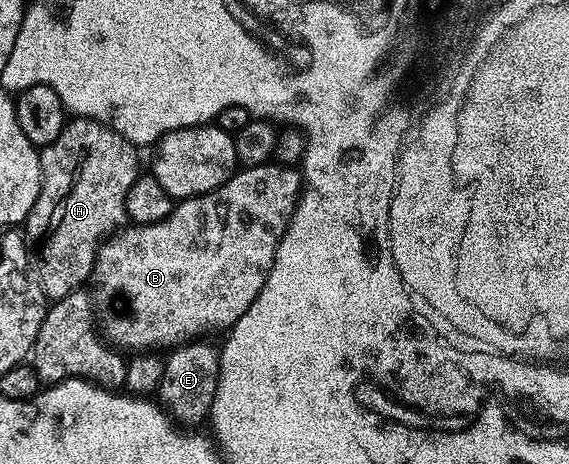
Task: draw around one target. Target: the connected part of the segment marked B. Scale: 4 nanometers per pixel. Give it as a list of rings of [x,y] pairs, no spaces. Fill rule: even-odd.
[[[265,164],[247,166],[239,169],[226,183],[212,192],[202,194],[199,198],[181,199],[175,205],[174,211],[164,220],[160,220],[156,224],[148,224],[147,226],[131,225],[128,229],[117,233],[114,237],[104,242],[99,247],[98,259],[94,262],[94,273],[92,275],[94,290],[92,289],[92,297],[96,307],[96,318],[100,323],[101,329],[104,331],[105,337],[115,347],[123,348],[122,346],[127,346],[130,352],[146,352],[151,348],[162,348],[158,346],[168,346],[167,348],[179,347],[183,343],[193,342],[201,336],[206,336],[209,330],[229,331],[230,327],[236,324],[236,320],[240,320],[240,316],[244,316],[244,312],[248,312],[248,308],[252,304],[252,300],[256,300],[260,288],[264,288],[281,240],[285,237],[291,220],[294,219],[298,199],[303,190],[303,171],[295,168],[293,165]]]

